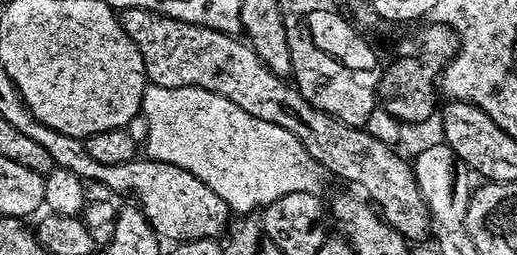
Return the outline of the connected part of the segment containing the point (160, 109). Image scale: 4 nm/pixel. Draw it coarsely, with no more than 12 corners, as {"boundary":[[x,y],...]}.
{"boundary":[[147,84],[145,156],[235,214],[315,192],[284,127],[212,91]]}

